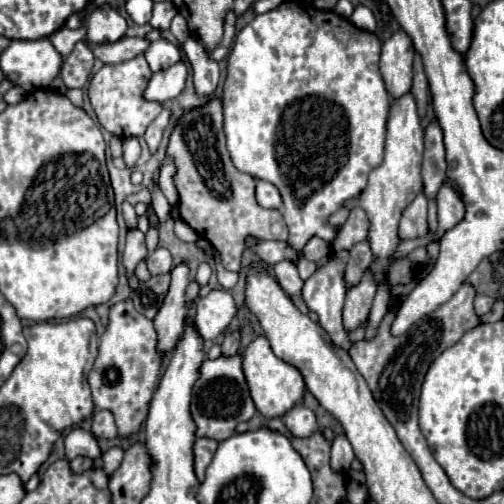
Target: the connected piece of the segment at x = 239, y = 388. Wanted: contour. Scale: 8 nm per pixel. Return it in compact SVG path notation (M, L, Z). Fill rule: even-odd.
M242 353L230 357L220 355L216 359L206 357L204 363L200 365L200 377L194 383L192 403L190 403L190 415L192 421L196 423L196 437L210 437L216 441L224 441L234 435L236 425L240 421L248 421L256 413L242 371L242 359L244 359Z

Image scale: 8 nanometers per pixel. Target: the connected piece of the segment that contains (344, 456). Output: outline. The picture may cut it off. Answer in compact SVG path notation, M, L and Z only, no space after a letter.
M338 435L334 439L334 443L332 443L332 461L330 461L330 467L336 473L344 473L344 471L350 469L352 461L354 461L354 451L352 451L350 441L344 435Z

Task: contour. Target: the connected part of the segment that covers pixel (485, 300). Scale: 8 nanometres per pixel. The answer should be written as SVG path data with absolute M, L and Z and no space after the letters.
M476 295L476 299L474 299L474 309L476 309L476 315L478 315L478 317L486 315L486 313L492 309L492 303L494 303L494 299L492 299L492 297L486 297L486 295Z

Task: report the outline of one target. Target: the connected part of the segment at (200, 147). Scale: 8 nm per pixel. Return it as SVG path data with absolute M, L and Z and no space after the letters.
M218 97L208 99L200 107L188 109L178 119L168 139L166 157L172 157L176 165L174 183L180 195L178 209L182 221L212 243L228 271L240 271L240 257L248 249L248 237L260 241L288 239L288 227L282 213L278 209L260 207L254 199L252 175L238 171L230 161L224 135L224 111Z

